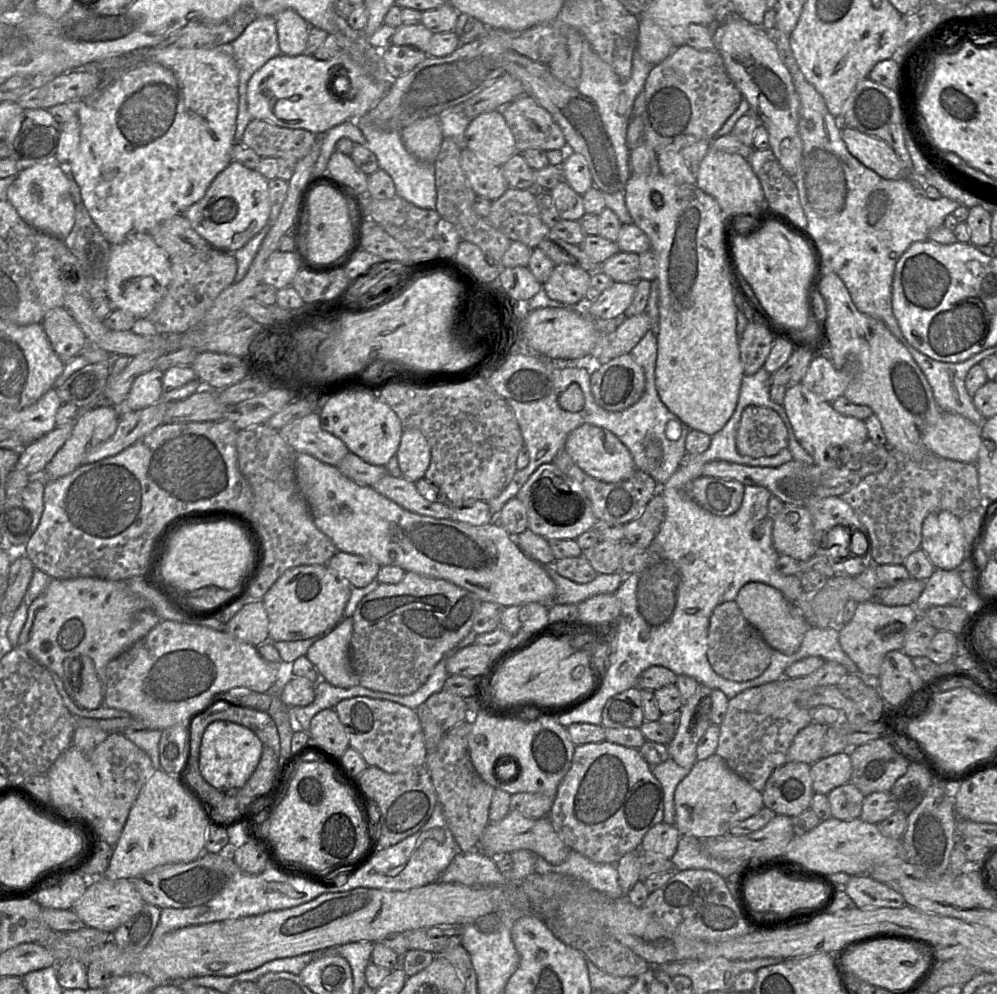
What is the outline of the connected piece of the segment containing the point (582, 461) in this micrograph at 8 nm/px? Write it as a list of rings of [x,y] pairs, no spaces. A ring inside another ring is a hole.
[[[581,425],[568,435],[563,449],[585,473],[603,482],[615,483],[626,480],[637,470],[628,448],[615,434],[602,427]]]

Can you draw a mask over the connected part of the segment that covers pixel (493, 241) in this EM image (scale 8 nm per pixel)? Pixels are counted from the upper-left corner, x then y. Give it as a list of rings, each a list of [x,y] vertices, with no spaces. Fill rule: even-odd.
[[[443,138],[435,166],[436,207],[440,217],[450,222],[461,240],[478,246],[488,258],[489,264],[501,265],[502,257],[511,244],[503,233],[488,224],[474,210],[476,194],[470,187],[460,166],[461,149],[451,138]]]

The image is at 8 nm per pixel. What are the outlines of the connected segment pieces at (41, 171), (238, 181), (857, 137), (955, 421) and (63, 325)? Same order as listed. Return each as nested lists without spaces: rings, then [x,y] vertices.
[[[53,160],[21,169],[7,190],[7,200],[24,221],[42,232],[61,239],[65,239],[73,229],[76,211],[70,176],[65,166],[67,165],[61,165]]]
[[[231,161],[214,178],[202,199],[183,214],[212,247],[234,253],[269,223],[270,212],[269,180],[255,169]]]
[[[842,124],[840,131],[849,153],[865,167],[884,179],[908,178],[905,165],[885,141]]]
[[[942,412],[939,420],[927,428],[922,441],[928,453],[976,464],[981,445],[980,426],[960,414]]]
[[[64,306],[50,310],[41,323],[52,348],[63,362],[79,355],[88,344],[84,332]]]

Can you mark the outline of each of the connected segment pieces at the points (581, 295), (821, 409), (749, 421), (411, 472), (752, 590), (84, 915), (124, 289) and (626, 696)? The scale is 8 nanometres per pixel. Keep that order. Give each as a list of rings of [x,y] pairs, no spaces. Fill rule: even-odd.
[[[556,264],[542,284],[542,295],[565,305],[584,303],[591,273],[570,264]]]
[[[801,383],[787,387],[783,407],[800,445],[823,468],[836,467],[840,449],[847,444],[862,444],[868,439],[865,421],[838,413],[831,403],[804,387]]]
[[[747,406],[736,435],[738,453],[752,458],[771,457],[785,448],[788,448],[788,432],[781,417],[764,406]]]
[[[404,429],[396,452],[402,477],[415,483],[424,478],[431,461],[431,449],[418,429]]]
[[[748,582],[738,592],[735,602],[743,616],[763,636],[765,641],[783,654],[791,655],[801,646],[804,636],[811,626],[801,611],[787,600],[776,588],[762,582]]]
[[[101,876],[90,881],[85,893],[74,904],[72,910],[86,927],[112,934],[119,926],[139,913],[144,905],[145,902],[130,879],[109,880]]]
[[[139,233],[130,237],[125,242],[112,245],[108,264],[106,291],[107,297],[114,309],[127,311],[136,318],[149,317],[167,292],[172,280],[171,266],[172,262],[169,256],[163,248],[156,244],[150,233]]]
[[[625,690],[609,698],[602,711],[601,725],[605,728],[640,728],[644,722],[641,690]]]

